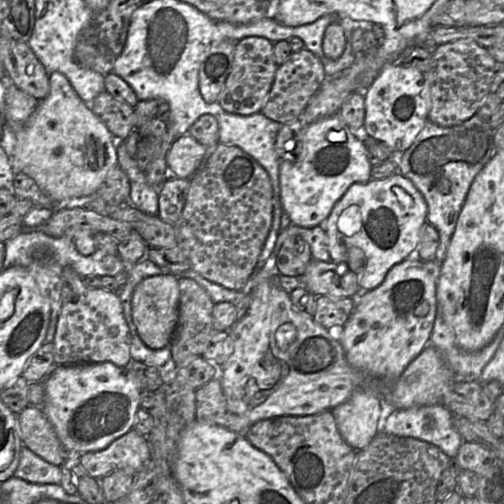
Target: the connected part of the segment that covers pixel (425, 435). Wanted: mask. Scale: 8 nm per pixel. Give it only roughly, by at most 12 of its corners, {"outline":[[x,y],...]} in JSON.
{"outline":[[444,405],[396,409],[382,432],[455,459],[463,439]]}

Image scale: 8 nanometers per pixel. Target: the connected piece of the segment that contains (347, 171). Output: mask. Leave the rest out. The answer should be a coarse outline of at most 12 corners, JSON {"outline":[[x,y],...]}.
{"outline":[[338,114],[303,126],[280,160],[291,223],[323,225],[371,180],[363,141]]}

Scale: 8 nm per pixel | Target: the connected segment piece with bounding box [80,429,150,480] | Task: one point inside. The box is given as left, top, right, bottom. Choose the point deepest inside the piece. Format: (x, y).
(131, 451)

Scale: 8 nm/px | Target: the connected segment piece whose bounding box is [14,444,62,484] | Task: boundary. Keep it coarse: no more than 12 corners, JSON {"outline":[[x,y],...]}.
{"outline":[[23,446],[14,476],[60,484],[61,467]]}

